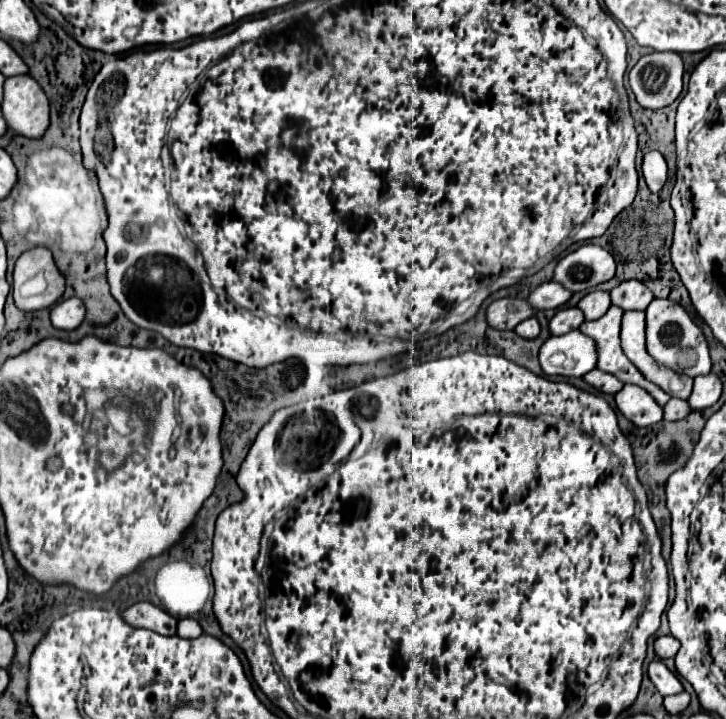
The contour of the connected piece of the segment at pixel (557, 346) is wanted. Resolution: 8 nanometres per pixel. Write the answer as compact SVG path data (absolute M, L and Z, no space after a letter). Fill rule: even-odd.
M570 331L560 337L550 337L540 347L540 365L546 375L582 377L596 369L598 351L594 339L582 331ZM552 359L556 363L552 363Z

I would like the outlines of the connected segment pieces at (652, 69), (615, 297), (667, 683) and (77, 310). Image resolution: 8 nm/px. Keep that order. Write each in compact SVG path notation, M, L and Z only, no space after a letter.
M678 53L644 55L630 71L630 87L644 109L662 109L676 101L682 91L684 61Z
M624 281L618 287L614 287L610 295L612 295L612 303L626 311L628 309L644 311L654 299L654 293L640 281Z
M654 659L648 667L648 677L650 681L656 685L658 693L662 693L664 697L666 695L676 695L676 693L682 693L684 687L680 683L680 679L660 661L660 659Z
M78 297L64 299L64 301L56 303L50 311L52 325L56 329L66 329L66 331L76 329L84 321L84 315L86 315L86 309Z

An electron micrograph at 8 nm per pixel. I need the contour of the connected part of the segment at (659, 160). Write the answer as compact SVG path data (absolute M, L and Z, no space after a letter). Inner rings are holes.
M658 151L646 153L644 161L642 161L642 171L644 171L644 179L646 179L648 189L652 193L658 193L664 187L666 173L668 173L668 167L666 167L662 153L658 153Z

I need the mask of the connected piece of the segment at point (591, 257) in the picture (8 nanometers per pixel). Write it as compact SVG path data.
M582 245L558 261L554 269L554 281L562 283L570 291L586 291L610 281L614 273L616 261L610 251L598 245Z

